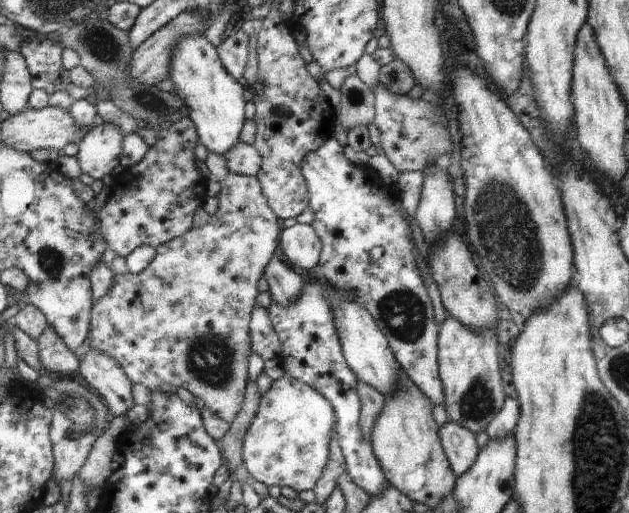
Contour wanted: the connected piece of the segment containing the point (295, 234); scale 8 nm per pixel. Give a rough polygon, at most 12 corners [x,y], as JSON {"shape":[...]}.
{"shape":[[313,224],[282,232],[289,260],[311,272],[324,243]]}

